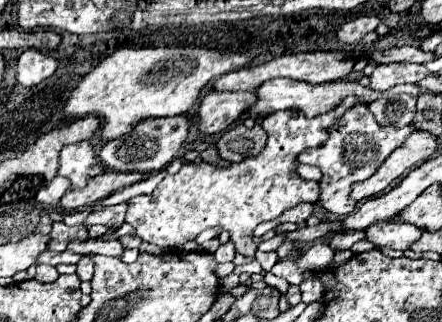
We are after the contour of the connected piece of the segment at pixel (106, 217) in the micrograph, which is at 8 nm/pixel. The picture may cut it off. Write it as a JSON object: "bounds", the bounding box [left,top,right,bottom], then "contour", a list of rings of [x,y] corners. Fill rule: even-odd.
{"bounds":[85,203,127,229],"contour":[[[121,203],[121,205],[115,205],[115,207],[105,207],[105,209],[101,209],[101,211],[93,211],[89,217],[87,217],[87,221],[85,221],[85,225],[89,227],[89,225],[95,225],[95,223],[99,223],[99,225],[107,225],[107,227],[111,227],[111,229],[119,229],[121,225],[123,225],[123,221],[125,221],[125,211],[127,211],[127,203]]]}

